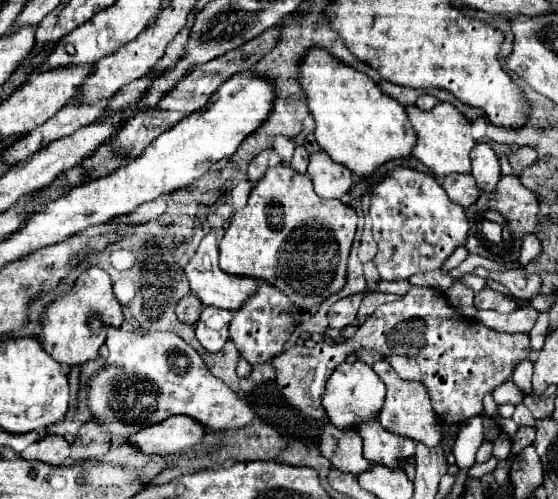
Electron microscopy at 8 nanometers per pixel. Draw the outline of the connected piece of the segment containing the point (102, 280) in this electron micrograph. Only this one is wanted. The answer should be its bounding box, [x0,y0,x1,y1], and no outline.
[42,267,122,365]

